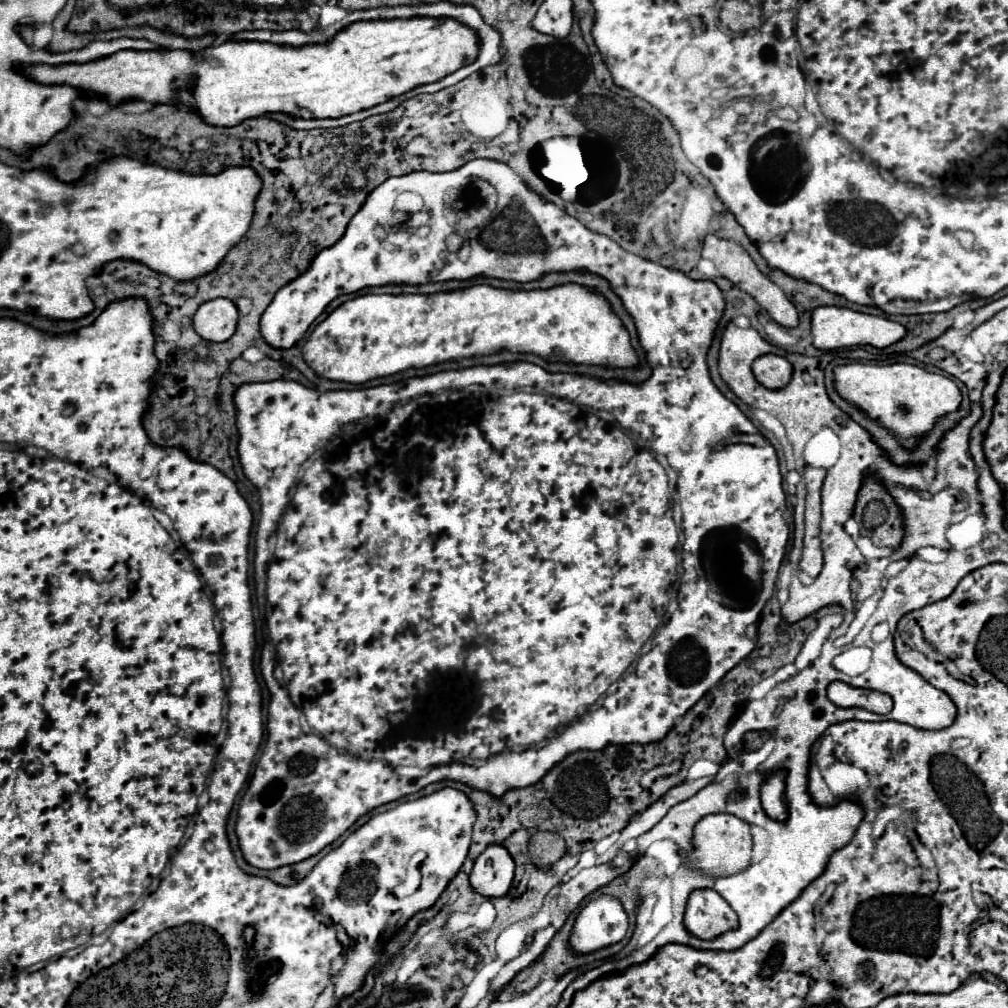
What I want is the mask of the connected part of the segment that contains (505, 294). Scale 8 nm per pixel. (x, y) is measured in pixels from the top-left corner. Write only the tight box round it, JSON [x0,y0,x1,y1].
[303,285,637,383]

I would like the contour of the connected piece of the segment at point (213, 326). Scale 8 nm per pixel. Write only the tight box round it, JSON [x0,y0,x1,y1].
[193,299,237,342]

